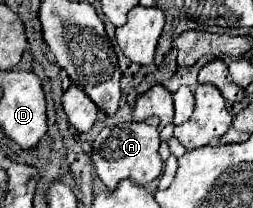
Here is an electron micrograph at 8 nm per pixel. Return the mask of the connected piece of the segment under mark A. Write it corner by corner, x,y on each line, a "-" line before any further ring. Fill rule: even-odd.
149,117
147,121
141,121
141,123
133,121
133,123
103,127
103,131
93,141
91,159
93,159
93,165
95,165
97,177
109,189
115,189
121,179
129,179
137,185
145,185
161,173
163,161
159,159
159,153
157,153
159,143
161,143
157,125
159,125
159,119

